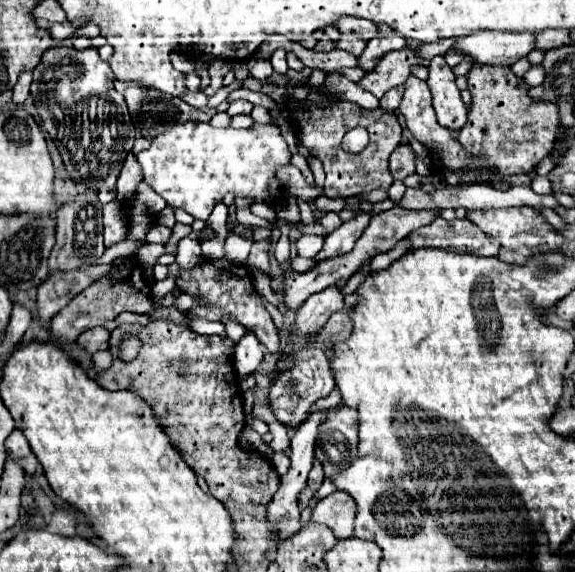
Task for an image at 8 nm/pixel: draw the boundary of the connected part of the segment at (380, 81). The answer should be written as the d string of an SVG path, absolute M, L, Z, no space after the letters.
M406 44L406 48L398 52L388 52L374 70L366 72L366 76L358 82L364 90L372 92L376 98L382 98L384 92L388 92L394 86L400 86L406 82L406 76L410 76L412 66L428 66L430 60L424 60L416 54L416 48Z

